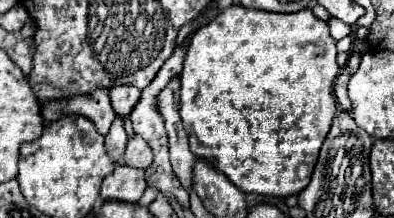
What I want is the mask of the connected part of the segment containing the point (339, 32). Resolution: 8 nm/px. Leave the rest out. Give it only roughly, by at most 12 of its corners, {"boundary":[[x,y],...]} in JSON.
{"boundary":[[329,17],[331,37],[337,41],[351,33],[351,27],[339,21]]}

